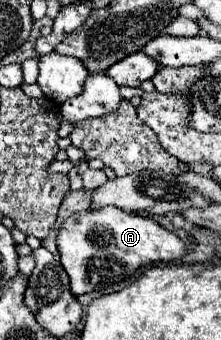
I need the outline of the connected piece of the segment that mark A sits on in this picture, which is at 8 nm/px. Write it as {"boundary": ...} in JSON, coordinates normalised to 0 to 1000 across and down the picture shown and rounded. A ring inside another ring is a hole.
{"boundary":[[[475,606],[312,635],[258,676],[258,735],[276,776],[312,806],[321,859],[367,871],[394,859],[475,853],[683,771],[801,765],[837,747],[837,718],[683,641],[557,624],[529,606]]]}

